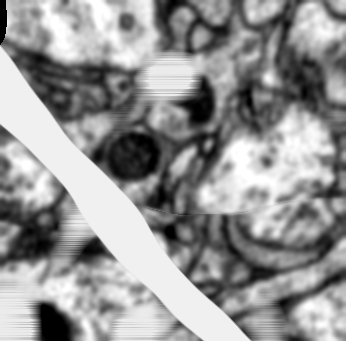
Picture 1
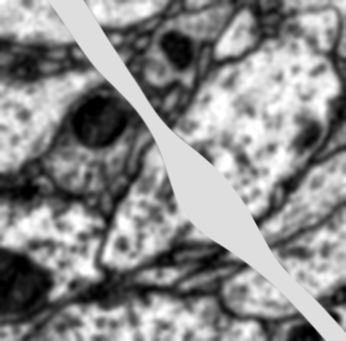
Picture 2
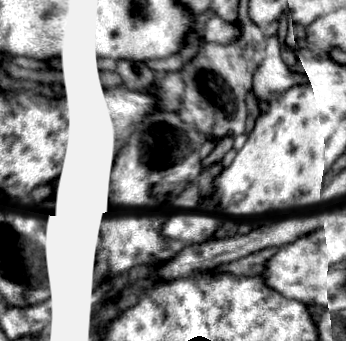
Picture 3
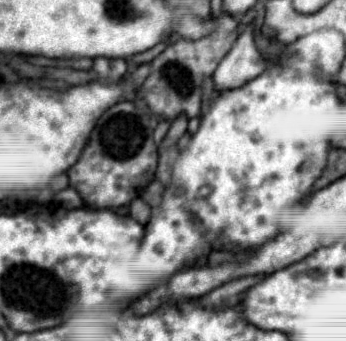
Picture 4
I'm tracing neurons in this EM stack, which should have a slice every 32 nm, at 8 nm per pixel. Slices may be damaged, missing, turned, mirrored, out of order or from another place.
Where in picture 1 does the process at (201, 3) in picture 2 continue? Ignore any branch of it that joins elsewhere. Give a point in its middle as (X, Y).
(201, 37)

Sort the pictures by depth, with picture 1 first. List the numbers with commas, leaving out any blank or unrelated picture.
1, 3, 4, 2

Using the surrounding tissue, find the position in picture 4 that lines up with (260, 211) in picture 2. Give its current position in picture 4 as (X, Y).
(264, 238)

